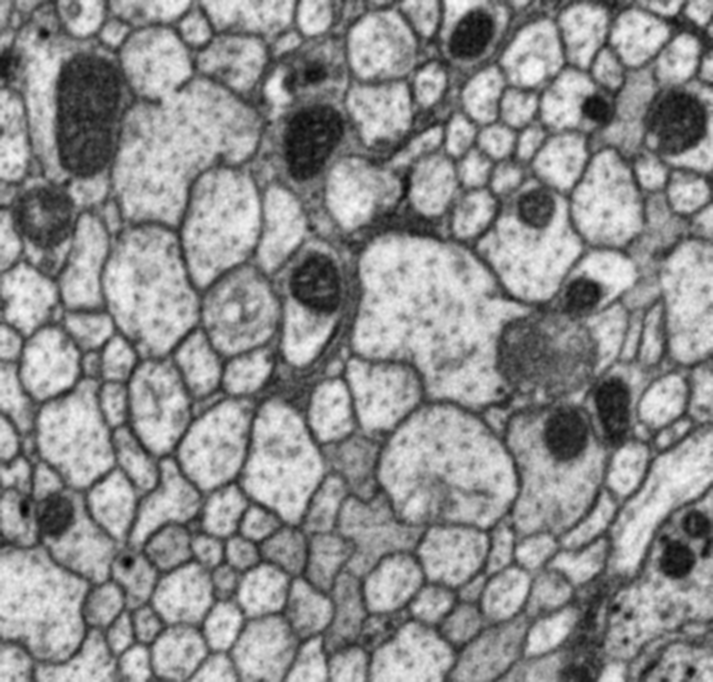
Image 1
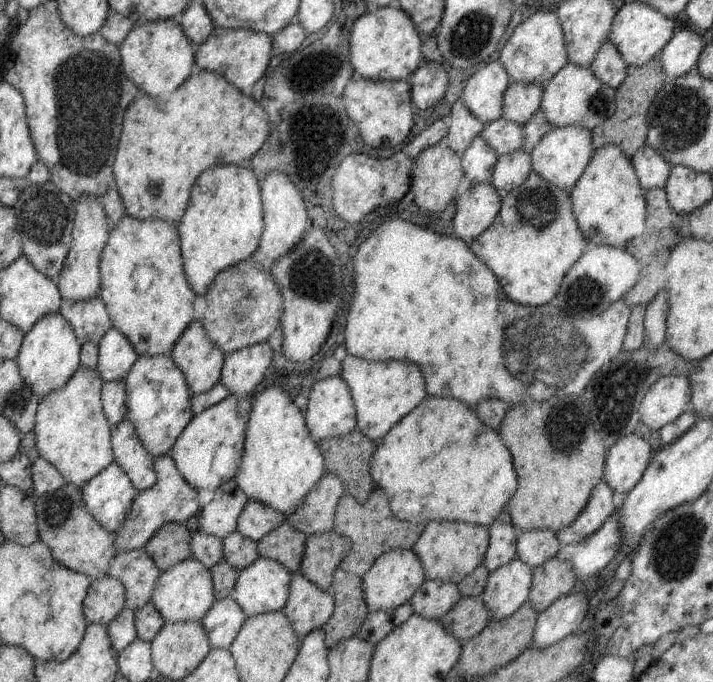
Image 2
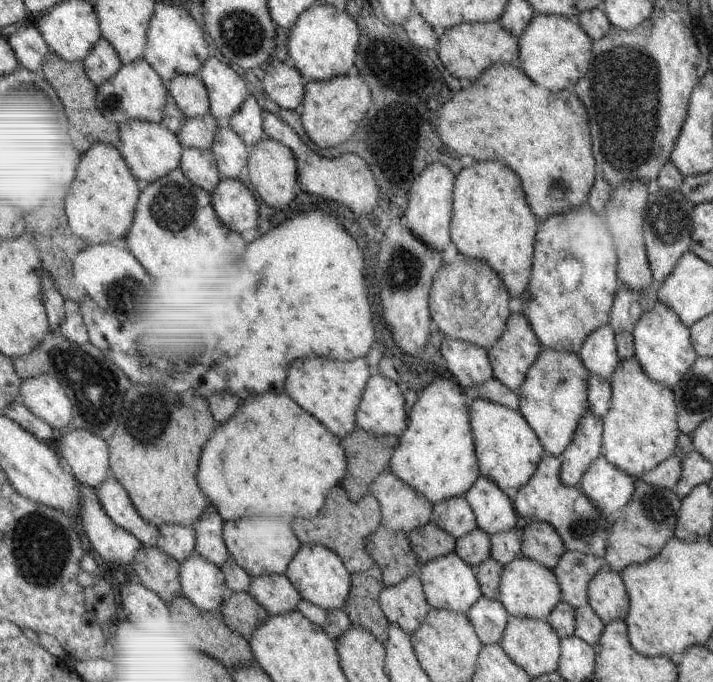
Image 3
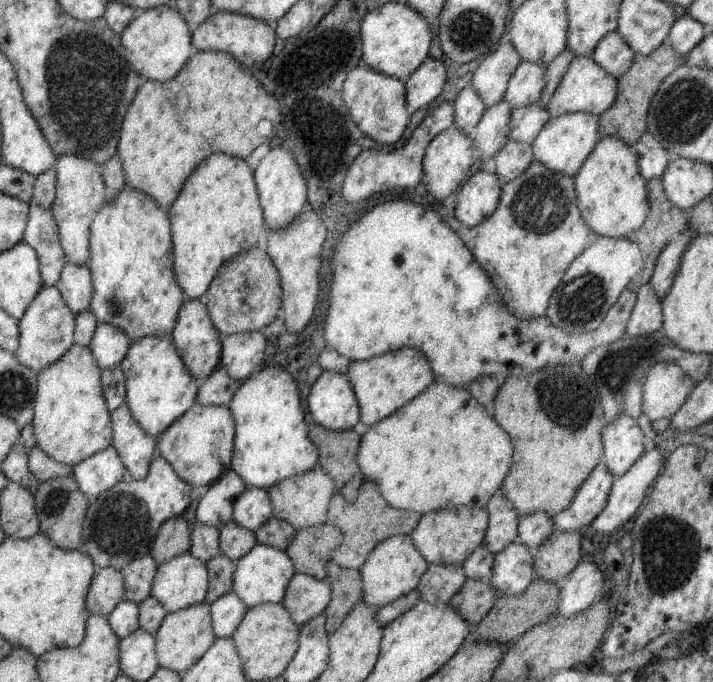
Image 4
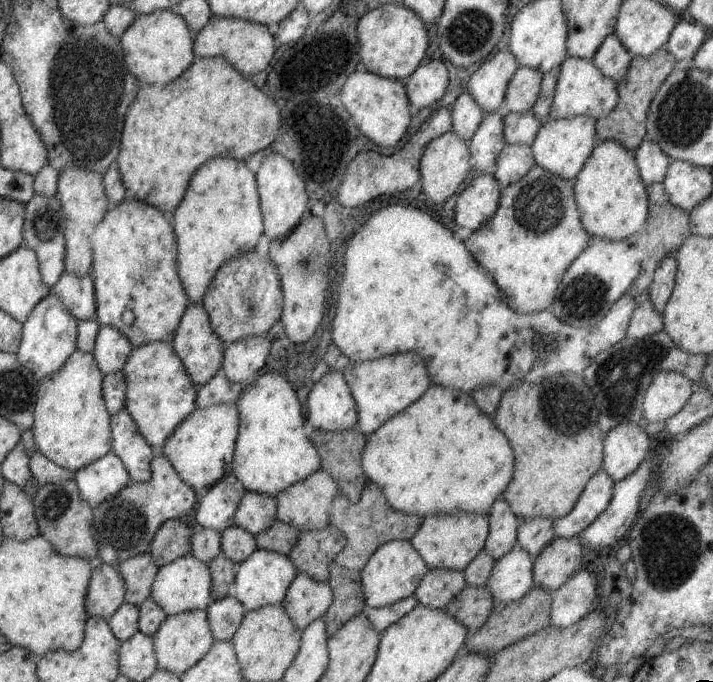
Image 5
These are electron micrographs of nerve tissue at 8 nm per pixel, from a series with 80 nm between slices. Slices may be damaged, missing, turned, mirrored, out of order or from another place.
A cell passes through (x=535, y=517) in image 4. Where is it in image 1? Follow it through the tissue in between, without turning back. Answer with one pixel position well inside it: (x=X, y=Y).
(x=532, y=552)

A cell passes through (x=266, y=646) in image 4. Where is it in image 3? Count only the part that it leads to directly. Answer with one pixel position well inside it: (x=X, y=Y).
(x=446, y=645)

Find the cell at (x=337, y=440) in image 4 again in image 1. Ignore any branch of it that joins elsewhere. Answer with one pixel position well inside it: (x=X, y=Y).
(x=355, y=459)

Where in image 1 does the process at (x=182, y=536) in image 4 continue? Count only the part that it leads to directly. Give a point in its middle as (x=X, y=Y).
(x=169, y=548)

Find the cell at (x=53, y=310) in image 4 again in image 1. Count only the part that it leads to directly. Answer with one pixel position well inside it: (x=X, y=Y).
(x=49, y=362)

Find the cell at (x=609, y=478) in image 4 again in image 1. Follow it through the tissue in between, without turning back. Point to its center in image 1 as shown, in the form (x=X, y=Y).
(x=603, y=512)

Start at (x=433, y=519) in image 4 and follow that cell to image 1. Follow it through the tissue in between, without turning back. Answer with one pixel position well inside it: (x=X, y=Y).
(x=450, y=555)

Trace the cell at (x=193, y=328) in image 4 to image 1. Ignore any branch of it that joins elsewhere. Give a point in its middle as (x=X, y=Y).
(x=201, y=367)

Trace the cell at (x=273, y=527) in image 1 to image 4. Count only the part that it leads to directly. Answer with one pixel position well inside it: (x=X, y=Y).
(x=253, y=509)

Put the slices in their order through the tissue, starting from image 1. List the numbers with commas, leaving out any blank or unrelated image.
1, 2, 3, 5, 4

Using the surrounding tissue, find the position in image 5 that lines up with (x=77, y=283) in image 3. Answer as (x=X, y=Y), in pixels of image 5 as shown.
(x=635, y=283)

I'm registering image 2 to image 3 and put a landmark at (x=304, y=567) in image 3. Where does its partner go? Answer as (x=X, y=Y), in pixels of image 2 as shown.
(x=408, y=567)

